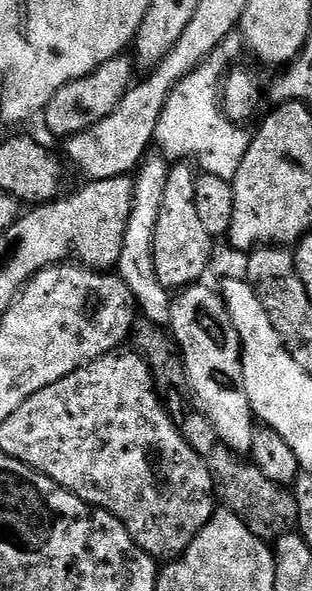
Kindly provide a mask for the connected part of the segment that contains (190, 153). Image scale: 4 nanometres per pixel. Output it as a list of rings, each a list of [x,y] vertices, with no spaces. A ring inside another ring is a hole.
[[[236,39],[225,40],[218,51],[177,84],[177,89],[163,106],[159,126],[153,135],[156,151],[166,160],[192,162],[201,172],[215,174],[215,178],[230,182],[235,174],[239,174],[239,162],[243,162],[243,154],[247,154],[251,139],[250,133],[245,133],[240,123],[227,119],[225,110],[221,107],[219,85],[223,73],[230,67],[229,60],[237,56],[237,48],[239,52]]]

